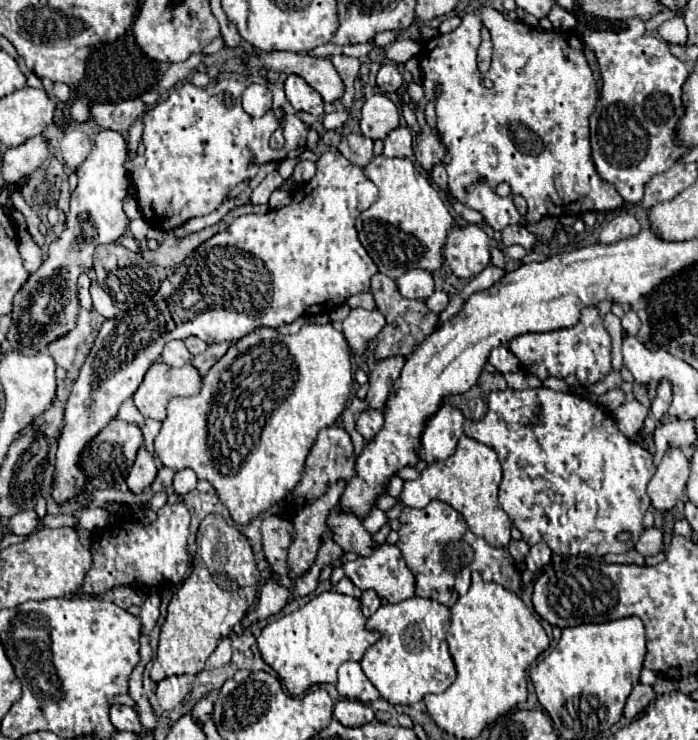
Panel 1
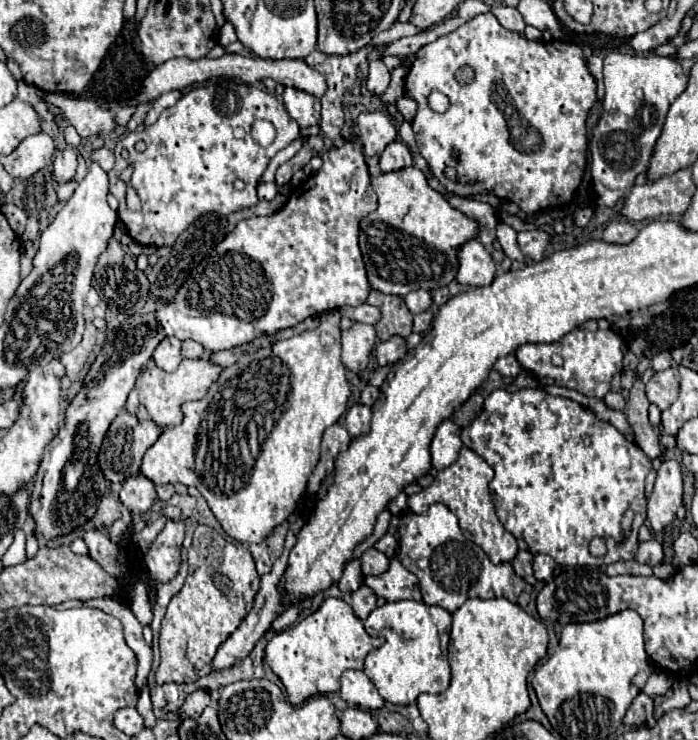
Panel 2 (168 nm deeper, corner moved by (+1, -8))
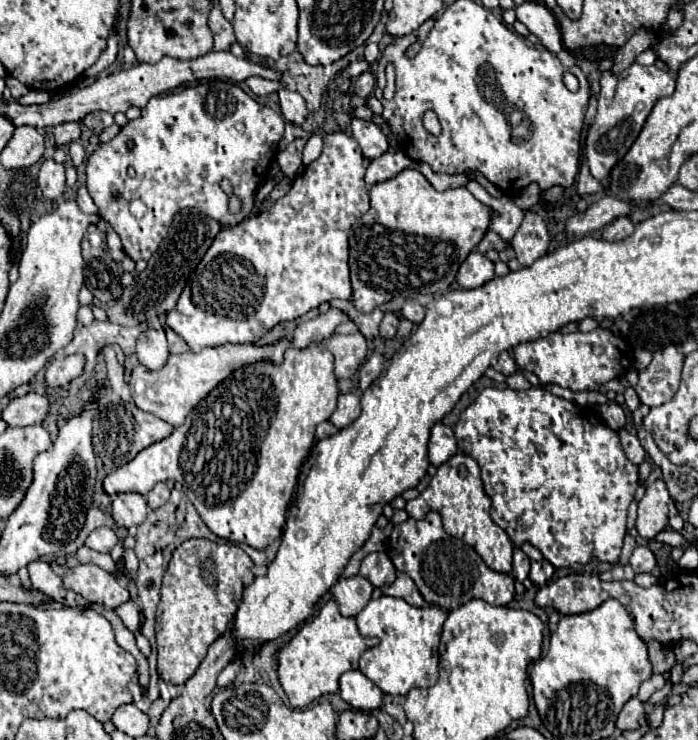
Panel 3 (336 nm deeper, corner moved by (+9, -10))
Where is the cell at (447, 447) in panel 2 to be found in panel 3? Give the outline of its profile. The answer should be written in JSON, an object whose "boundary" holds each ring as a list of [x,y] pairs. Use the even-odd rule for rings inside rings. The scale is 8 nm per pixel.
{"boundary":[[[436,423],[430,435],[430,445],[428,445],[428,457],[432,465],[442,465],[446,459],[450,459],[452,455],[456,455],[458,447],[456,447],[456,437],[452,427]]]}

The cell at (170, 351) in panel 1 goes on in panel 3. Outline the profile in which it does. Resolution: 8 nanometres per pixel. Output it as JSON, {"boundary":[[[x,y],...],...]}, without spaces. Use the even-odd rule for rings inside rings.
{"boundary":[[[146,329],[136,343],[136,355],[142,365],[156,371],[162,369],[168,361],[168,345],[162,329]]]}

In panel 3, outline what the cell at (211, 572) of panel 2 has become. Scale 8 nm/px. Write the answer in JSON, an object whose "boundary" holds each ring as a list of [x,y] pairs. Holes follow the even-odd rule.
{"boundary":[[[188,539],[174,549],[156,611],[158,673],[166,683],[184,685],[196,673],[208,647],[228,631],[244,587],[254,581],[250,569],[252,559],[234,543]]]}

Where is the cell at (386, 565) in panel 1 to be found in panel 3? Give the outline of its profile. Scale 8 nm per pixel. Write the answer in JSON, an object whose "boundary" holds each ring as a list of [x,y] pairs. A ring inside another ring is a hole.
{"boundary":[[[398,573],[396,581],[388,587],[382,589],[384,595],[394,595],[394,597],[402,597],[404,601],[408,601],[414,607],[428,607],[430,603],[426,603],[426,599],[422,599],[420,591],[416,589],[414,581],[406,575],[406,573]]]}

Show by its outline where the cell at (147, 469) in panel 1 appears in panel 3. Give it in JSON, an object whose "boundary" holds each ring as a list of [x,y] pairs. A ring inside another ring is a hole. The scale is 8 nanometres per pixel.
{"boundary":[[[118,493],[112,495],[112,519],[116,527],[130,529],[146,521],[148,503],[140,493]]]}

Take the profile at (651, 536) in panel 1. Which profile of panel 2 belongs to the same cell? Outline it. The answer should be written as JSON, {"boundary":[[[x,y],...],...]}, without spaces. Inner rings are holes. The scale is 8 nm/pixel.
{"boundary":[[[654,539],[646,541],[646,543],[640,543],[638,551],[636,551],[636,561],[638,563],[646,563],[650,567],[658,565],[662,561],[662,545]]]}

